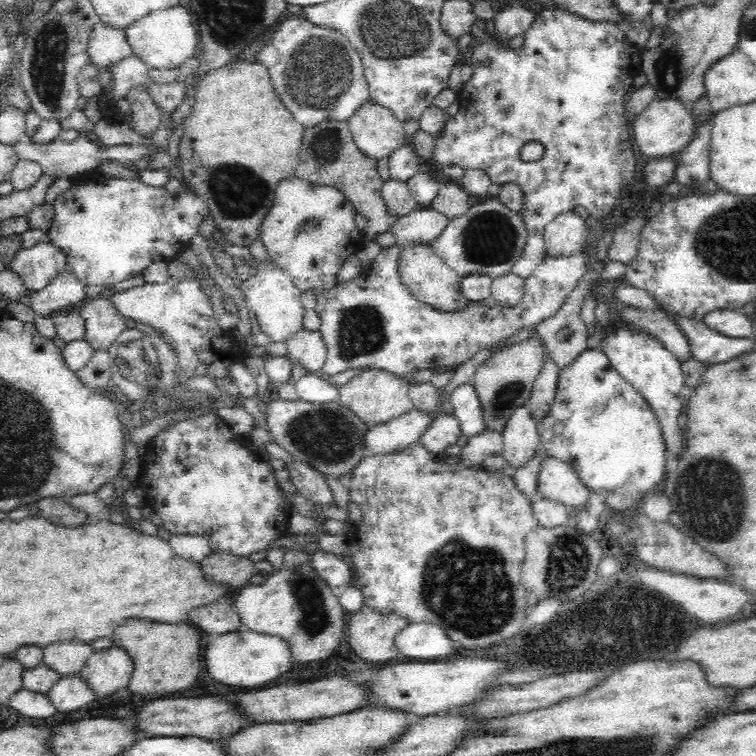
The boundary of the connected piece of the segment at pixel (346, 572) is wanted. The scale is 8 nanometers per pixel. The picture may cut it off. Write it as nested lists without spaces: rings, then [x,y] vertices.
[[[317,552],[314,564],[316,572],[330,588],[350,588],[354,580],[354,567],[332,553]]]

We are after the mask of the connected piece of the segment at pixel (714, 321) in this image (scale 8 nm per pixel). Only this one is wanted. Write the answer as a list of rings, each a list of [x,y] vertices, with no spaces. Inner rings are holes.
[[[716,309],[704,316],[704,322],[726,336],[748,338],[753,336],[752,319],[742,310]]]

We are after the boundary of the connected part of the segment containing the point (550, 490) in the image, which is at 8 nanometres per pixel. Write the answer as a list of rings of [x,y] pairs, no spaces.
[[[547,455],[544,459],[544,463],[540,469],[537,488],[538,491],[542,492],[542,495],[551,500],[564,502],[568,508],[573,510],[586,506],[589,495],[592,492],[591,488],[580,479],[580,476],[576,473],[576,469],[568,464],[568,461],[552,455]]]

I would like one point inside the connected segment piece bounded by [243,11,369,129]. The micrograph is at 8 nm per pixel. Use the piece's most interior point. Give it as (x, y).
(316, 72)

